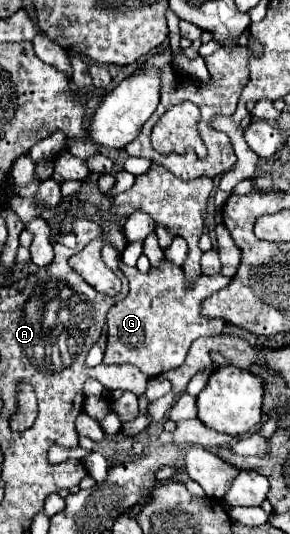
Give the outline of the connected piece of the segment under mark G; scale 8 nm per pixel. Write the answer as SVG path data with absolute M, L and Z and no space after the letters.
M163 261L159 267L151 267L151 273L143 275L137 267L119 265L121 271L129 279L129 295L113 305L107 313L107 349L105 349L105 365L121 365L131 363L143 375L155 377L167 371L173 371L183 365L191 343L199 337L215 337L221 335L225 321L211 319L201 313L201 305L207 297L225 289L231 283L231 277L225 275L201 275L197 281L197 289L185 289L183 269Z

